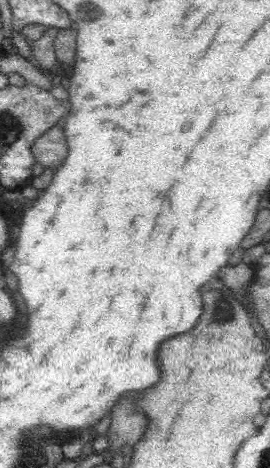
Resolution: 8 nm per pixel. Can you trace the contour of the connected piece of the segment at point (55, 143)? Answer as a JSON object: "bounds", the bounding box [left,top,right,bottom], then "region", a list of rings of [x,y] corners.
{"bounds":[30,125,66,168],"region":[[[62,125],[52,126],[30,147],[34,161],[45,168],[58,168],[66,158],[66,141]]]}

